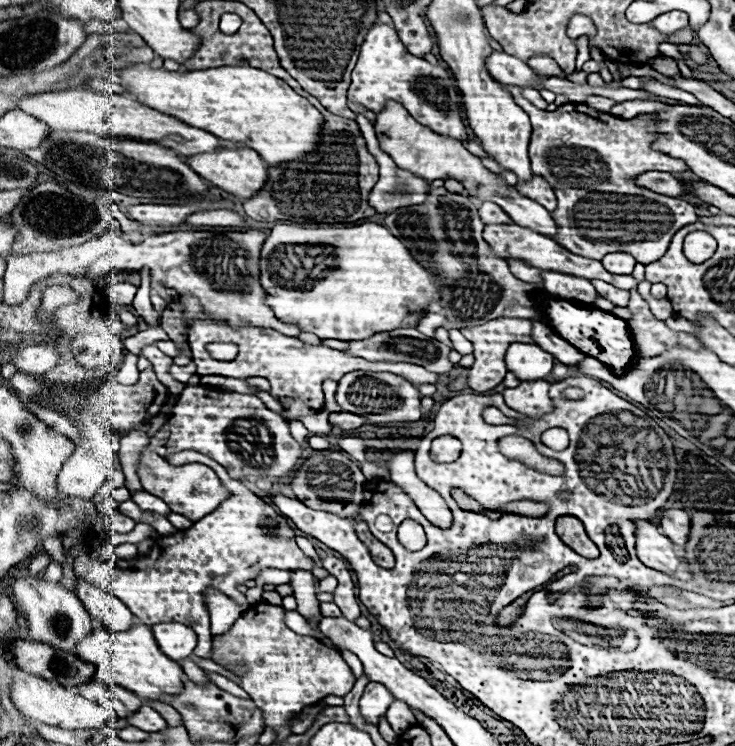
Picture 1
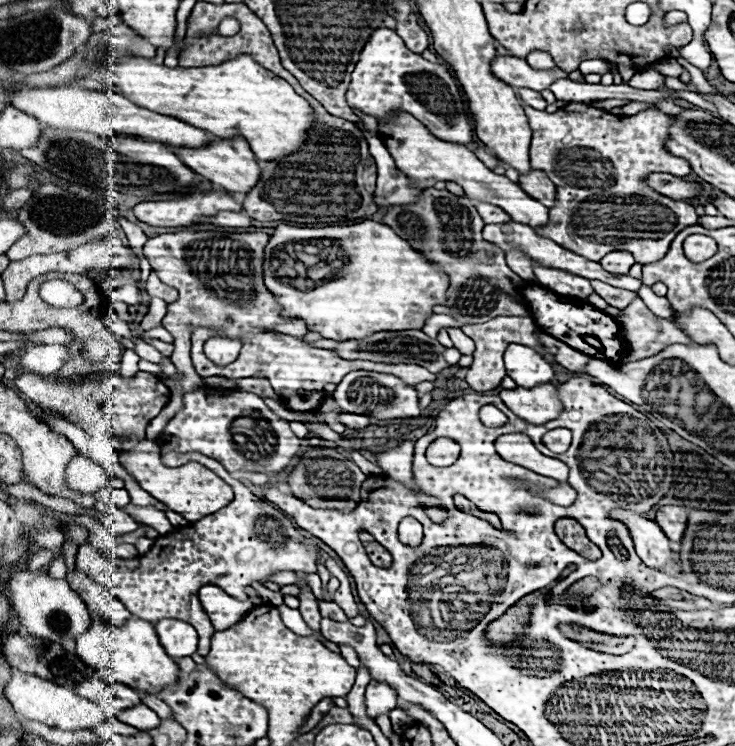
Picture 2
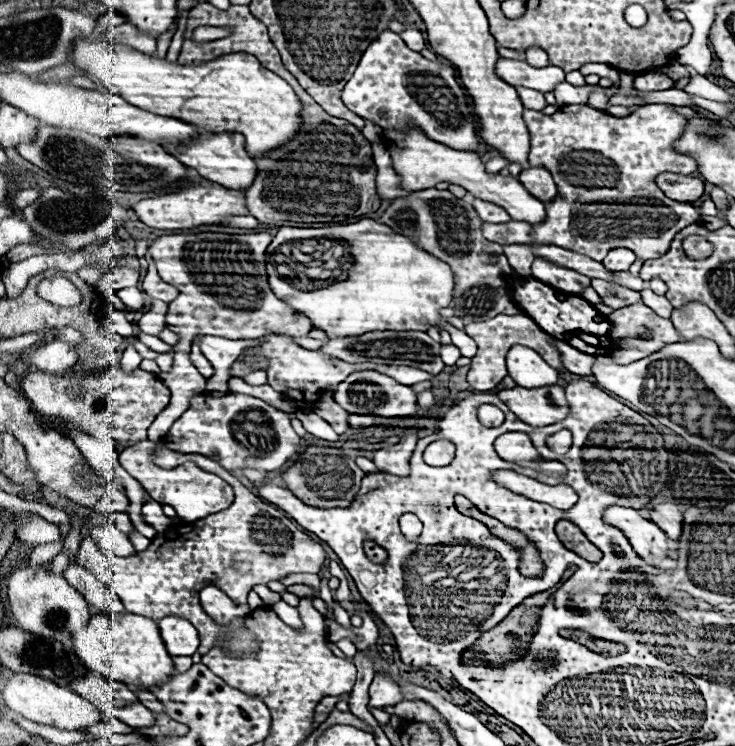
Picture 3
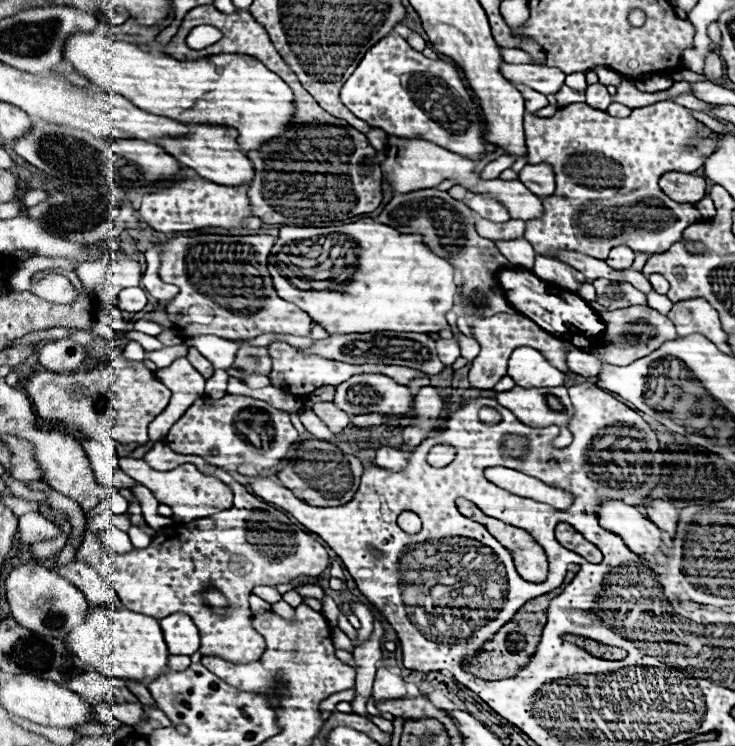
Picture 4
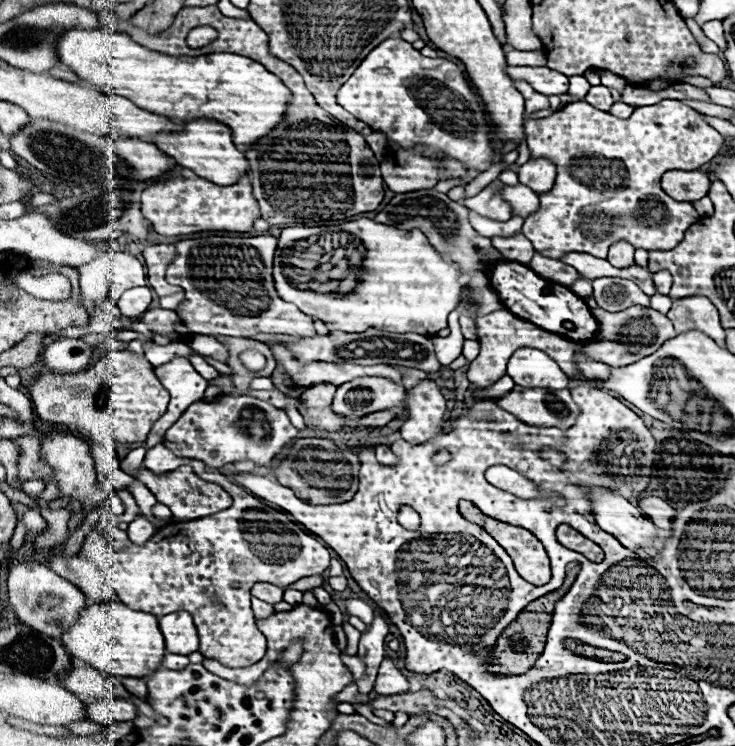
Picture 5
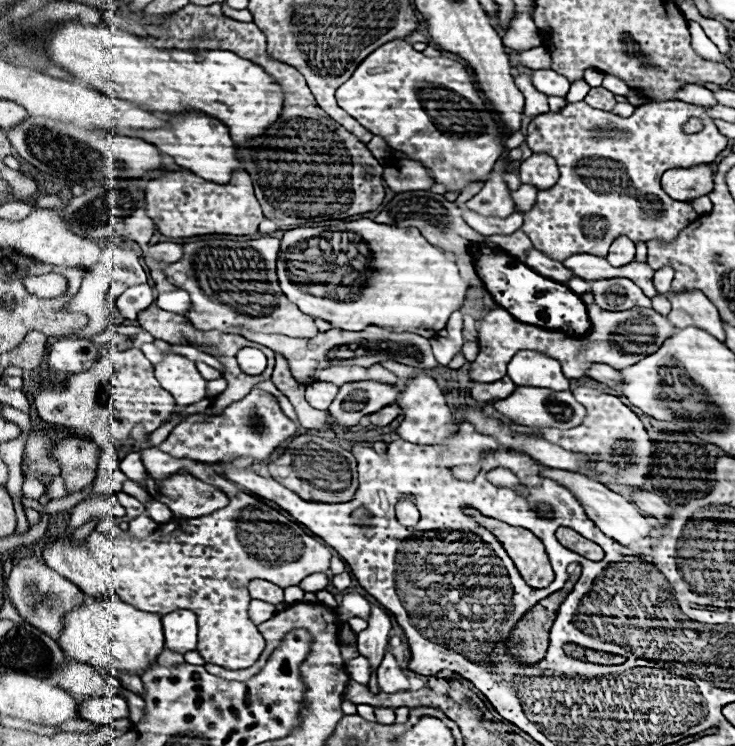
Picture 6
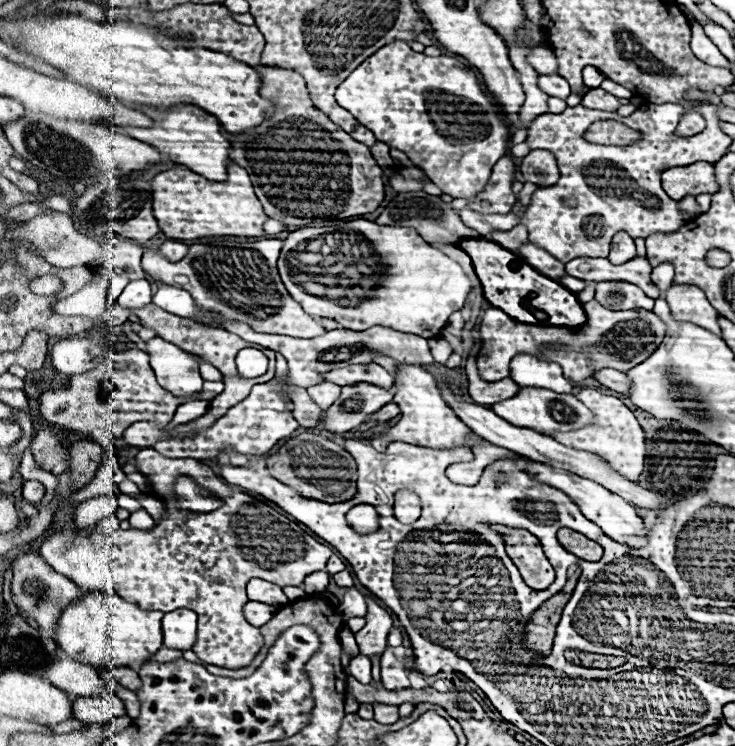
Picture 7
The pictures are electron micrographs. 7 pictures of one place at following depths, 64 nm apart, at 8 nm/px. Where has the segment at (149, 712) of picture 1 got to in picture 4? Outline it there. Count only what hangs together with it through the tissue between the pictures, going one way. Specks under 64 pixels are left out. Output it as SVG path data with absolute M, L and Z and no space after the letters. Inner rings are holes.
M136 702L136 704L110 704L110 712L114 718L118 718L122 724L128 724L128 726L136 726L136 724L148 720L144 706L140 702Z

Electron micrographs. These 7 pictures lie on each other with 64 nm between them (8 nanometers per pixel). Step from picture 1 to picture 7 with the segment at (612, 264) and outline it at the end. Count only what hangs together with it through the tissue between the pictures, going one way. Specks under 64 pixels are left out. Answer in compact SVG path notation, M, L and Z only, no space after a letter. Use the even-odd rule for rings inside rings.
M618 232L618 234L612 238L608 260L610 260L612 264L626 264L626 260L632 260L634 256L636 256L634 240L632 240L626 232Z

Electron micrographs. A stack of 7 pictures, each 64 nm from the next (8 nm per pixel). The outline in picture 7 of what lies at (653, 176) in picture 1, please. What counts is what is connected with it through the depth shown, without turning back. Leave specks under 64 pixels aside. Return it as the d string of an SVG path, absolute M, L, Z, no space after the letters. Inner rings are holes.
M696 162L692 166L668 168L662 174L662 188L672 200L718 192L718 184L714 180L714 164Z

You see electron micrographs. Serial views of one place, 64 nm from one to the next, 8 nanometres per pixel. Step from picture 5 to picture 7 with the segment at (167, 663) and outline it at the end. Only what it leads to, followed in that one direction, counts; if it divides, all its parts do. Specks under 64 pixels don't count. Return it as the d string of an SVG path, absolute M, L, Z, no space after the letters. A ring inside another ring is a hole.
M160 648L152 656L154 662L162 662L162 664L166 664L166 660L178 660L178 658L182 658L182 652L180 650L170 650L170 648Z

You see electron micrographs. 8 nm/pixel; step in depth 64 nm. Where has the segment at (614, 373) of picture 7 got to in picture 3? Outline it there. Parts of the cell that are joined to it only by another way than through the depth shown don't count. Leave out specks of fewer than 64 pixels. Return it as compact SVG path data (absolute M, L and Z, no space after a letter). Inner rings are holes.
M554 340L554 346L558 348L562 364L568 372L580 374L580 376L590 376L592 374L592 366L594 366L594 360L596 360L594 356L584 354L584 352L572 348L570 344L562 342L562 340Z

